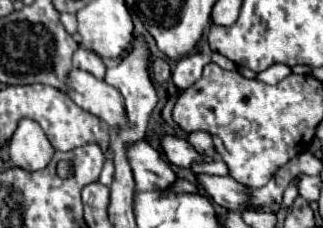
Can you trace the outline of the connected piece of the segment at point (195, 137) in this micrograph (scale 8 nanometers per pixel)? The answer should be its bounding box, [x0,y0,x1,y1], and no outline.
[187,131,215,161]

